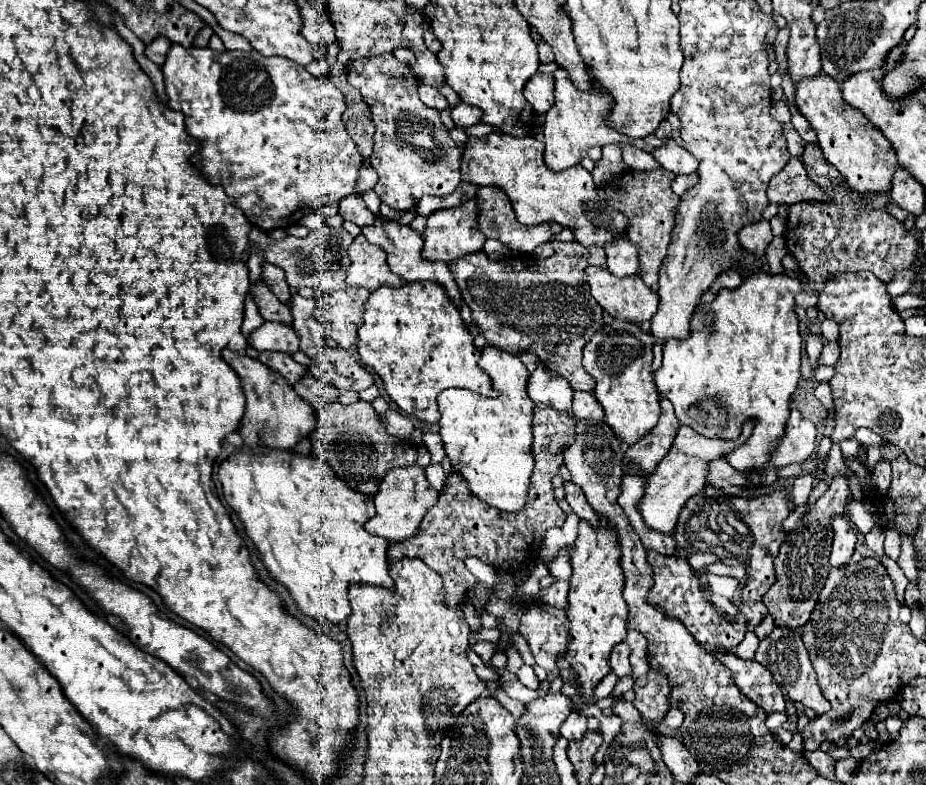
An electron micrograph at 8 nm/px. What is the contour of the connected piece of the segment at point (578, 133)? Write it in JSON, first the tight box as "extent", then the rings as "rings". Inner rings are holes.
{"extent":[544,68,626,170],"rings":[[[558,68],[556,72],[552,72],[554,76],[554,106],[546,112],[546,122],[544,122],[544,162],[550,170],[558,170],[558,168],[570,168],[574,164],[578,164],[590,146],[606,146],[606,144],[618,144],[622,140],[626,140],[626,136],[618,134],[618,132],[610,132],[604,124],[602,124],[602,116],[606,116],[606,108],[610,108],[612,104],[612,96],[600,88],[598,80],[590,74],[592,78],[592,88],[590,90],[578,90],[568,72],[564,68]]]}

